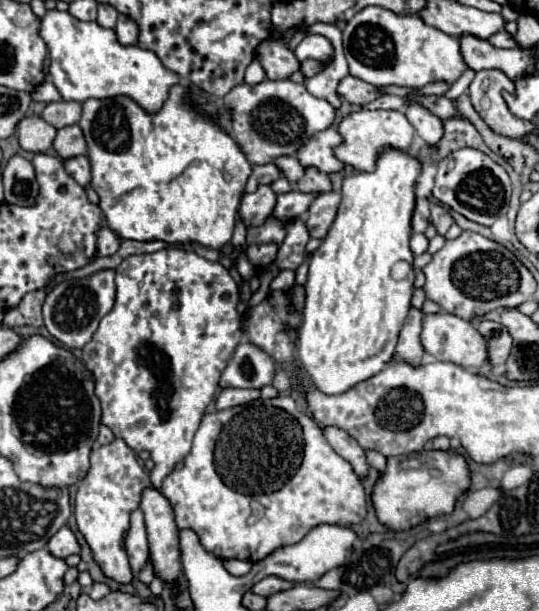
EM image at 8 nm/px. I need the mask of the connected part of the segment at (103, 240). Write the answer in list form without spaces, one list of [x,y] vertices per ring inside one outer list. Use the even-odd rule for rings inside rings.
[[[106,223],[100,225],[96,237],[98,237],[98,241],[96,241],[96,255],[112,255],[112,253],[118,251],[120,237]]]

